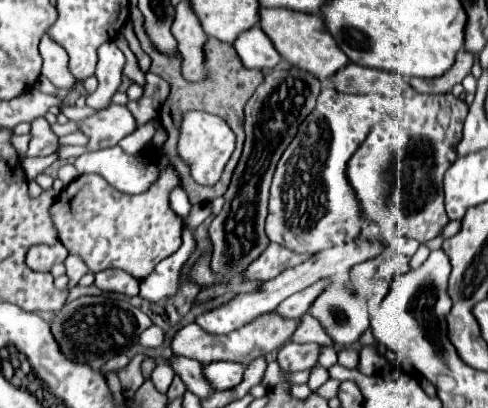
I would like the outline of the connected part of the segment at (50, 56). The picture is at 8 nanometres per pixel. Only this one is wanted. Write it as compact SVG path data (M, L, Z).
M44 36L40 40L40 54L43 59L41 74L54 86L68 90L74 84L74 76L68 70L68 56L62 50L62 46L58 46L48 36Z

